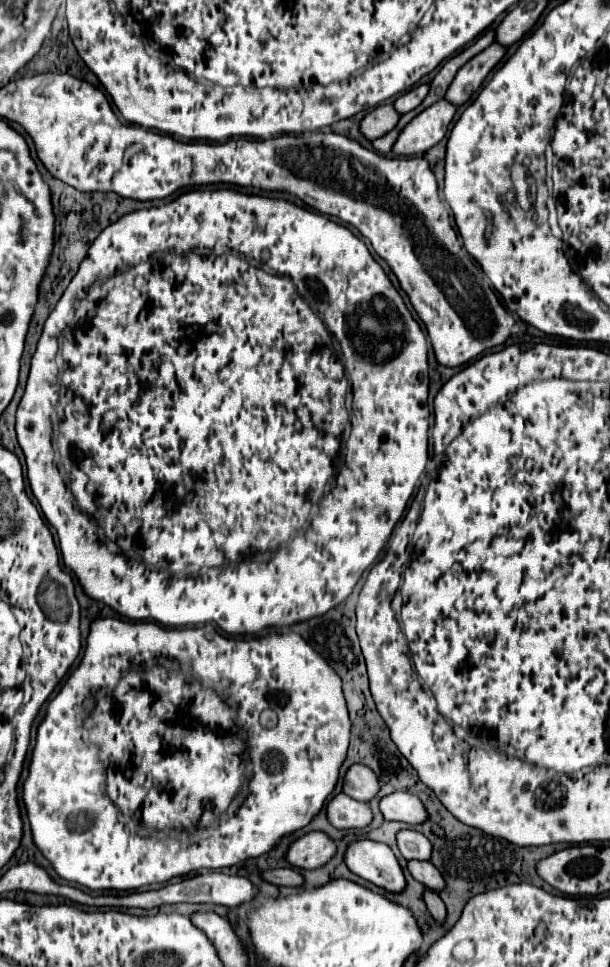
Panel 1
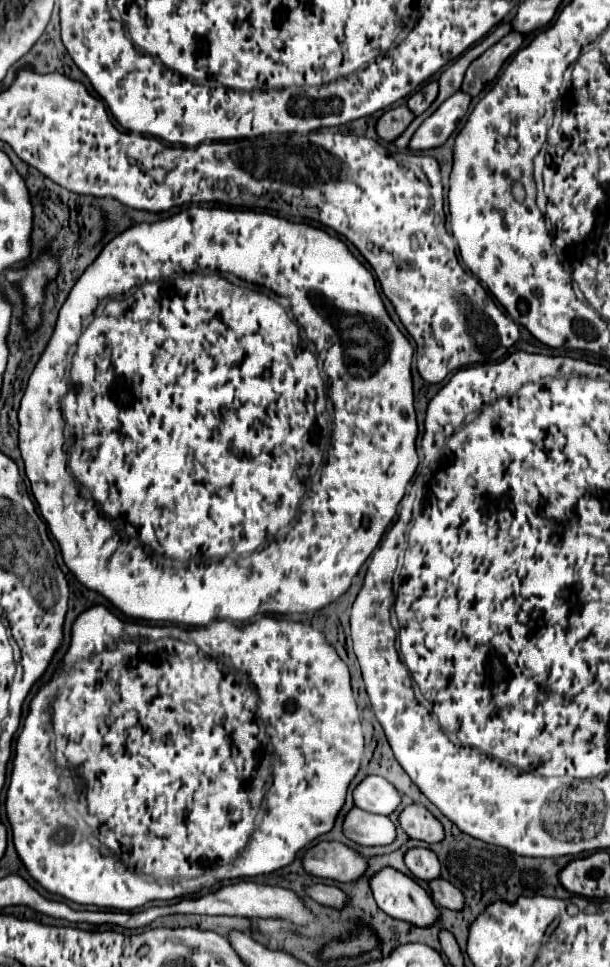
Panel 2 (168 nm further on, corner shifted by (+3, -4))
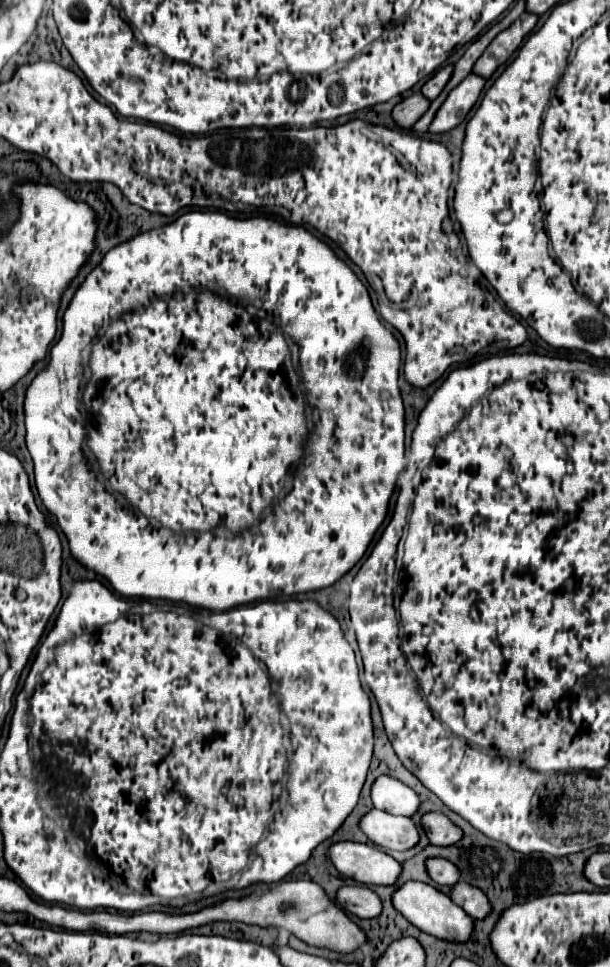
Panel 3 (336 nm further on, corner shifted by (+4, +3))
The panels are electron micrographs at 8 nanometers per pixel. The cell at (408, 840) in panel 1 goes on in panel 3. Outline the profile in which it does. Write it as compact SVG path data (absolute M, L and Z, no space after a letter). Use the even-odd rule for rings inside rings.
M428 859L426 861L428 873L430 877L438 883L438 885L448 885L454 887L454 883L460 881L458 877L458 867L446 859Z

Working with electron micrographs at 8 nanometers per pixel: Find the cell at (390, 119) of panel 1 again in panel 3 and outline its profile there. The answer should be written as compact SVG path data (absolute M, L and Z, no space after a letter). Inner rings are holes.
M414 93L412 97L400 101L394 111L392 111L392 117L396 121L398 127L402 129L410 129L424 113L426 109L430 107L430 101L422 95L422 93Z

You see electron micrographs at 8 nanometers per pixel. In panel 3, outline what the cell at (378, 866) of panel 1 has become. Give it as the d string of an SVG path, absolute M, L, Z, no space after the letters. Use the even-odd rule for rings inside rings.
M408 881L406 885L402 885L394 897L394 907L412 923L416 925L420 931L426 931L438 939L444 941L454 941L454 943L466 943L470 939L470 933L474 931L474 919L460 909L460 905L456 905L446 893L426 885L426 883L418 883L418 881Z

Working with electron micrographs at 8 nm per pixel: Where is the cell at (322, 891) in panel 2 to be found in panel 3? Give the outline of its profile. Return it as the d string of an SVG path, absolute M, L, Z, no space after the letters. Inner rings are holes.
M364 885L342 887L338 891L336 901L338 901L338 905L344 911L348 911L348 913L360 917L360 919L376 917L376 915L382 913L382 901L380 901L380 897L372 889L368 889Z

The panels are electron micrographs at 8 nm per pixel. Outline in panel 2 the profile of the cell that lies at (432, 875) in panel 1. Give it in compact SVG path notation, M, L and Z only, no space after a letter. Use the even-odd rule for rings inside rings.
M441 878L429 880L427 884L431 888L431 898L435 904L449 908L449 910L463 908L463 894L453 884L449 884L447 880L441 880Z

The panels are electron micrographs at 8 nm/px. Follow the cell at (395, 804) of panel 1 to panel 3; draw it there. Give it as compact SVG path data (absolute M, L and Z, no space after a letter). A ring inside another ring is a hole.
M426 813L422 825L432 845L456 845L458 839L462 839L462 829L442 813Z

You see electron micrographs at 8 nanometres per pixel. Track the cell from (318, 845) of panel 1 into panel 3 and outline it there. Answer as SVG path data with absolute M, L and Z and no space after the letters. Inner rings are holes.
M354 841L334 843L330 847L330 859L344 877L352 877L364 885L394 885L402 873L402 865L394 857L366 843L354 843Z

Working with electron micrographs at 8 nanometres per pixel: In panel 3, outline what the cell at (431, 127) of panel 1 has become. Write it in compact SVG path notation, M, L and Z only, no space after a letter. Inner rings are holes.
M470 73L470 77L466 77L466 81L462 81L444 101L444 105L440 107L430 125L430 133L446 133L460 125L474 107L474 103L478 101L484 85L486 85L484 77Z

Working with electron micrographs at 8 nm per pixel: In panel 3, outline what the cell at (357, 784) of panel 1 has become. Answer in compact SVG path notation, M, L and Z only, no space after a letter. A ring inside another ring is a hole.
M386 775L378 777L376 783L372 785L372 801L374 807L388 811L392 815L412 817L420 809L418 795L402 781Z

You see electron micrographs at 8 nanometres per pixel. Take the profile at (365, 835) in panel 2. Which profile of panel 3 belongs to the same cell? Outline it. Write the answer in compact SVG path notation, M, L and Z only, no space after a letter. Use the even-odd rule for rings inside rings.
M372 809L360 821L362 831L372 843L392 851L412 849L420 841L420 831L408 817L390 815L380 809Z

